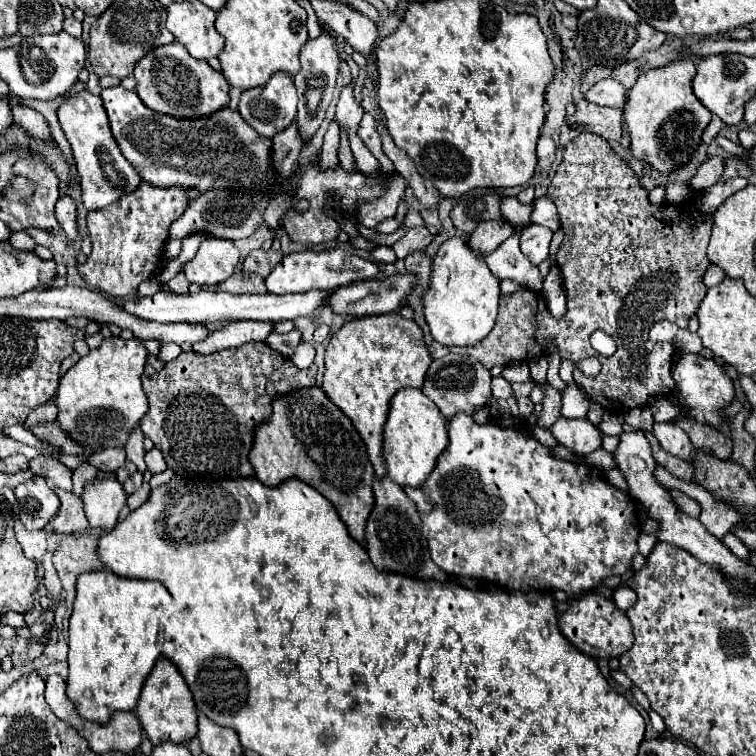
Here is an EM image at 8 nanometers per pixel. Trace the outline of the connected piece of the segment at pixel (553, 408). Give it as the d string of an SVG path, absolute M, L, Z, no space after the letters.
M543 381L541 383L541 389L545 391L545 397L543 397L543 413L539 415L539 421L537 421L537 425L541 425L541 427L551 427L551 423L553 421L557 421L559 419L559 407L561 407L561 393L555 389L555 387L551 387L547 381Z

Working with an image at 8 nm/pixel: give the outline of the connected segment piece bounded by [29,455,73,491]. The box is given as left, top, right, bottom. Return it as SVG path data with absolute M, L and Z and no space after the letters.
M39 455L39 457L29 461L29 469L35 475L43 475L45 479L49 479L49 483L53 487L71 491L71 475L73 475L73 471L69 467L65 467L59 459L49 457L49 455Z

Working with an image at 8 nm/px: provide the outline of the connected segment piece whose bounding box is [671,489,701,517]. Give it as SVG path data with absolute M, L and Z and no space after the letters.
M673 489L673 491L671 491L671 497L675 499L677 507L679 507L683 513L687 513L687 515L691 515L691 517L697 517L697 515L699 515L699 511L701 511L699 503L697 503L695 499L691 499L689 495L685 495L683 491Z

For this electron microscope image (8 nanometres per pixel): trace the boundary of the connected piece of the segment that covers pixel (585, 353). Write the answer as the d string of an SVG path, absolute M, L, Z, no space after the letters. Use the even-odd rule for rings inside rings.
M581 133L573 141L565 145L565 155L561 165L557 167L555 177L551 179L547 187L547 197L555 203L561 229L565 233L565 239L557 253L557 267L563 275L563 283L567 289L567 315L563 319L551 317L547 313L545 299L533 291L519 289L517 293L509 297L501 297L499 301L499 315L495 321L495 327L491 333L477 343L475 347L443 347L441 343L435 343L427 321L423 317L423 305L419 299L419 285L429 283L431 275L431 259L423 253L411 253L405 259L405 267L409 273L417 275L417 283L413 291L407 295L407 305L415 311L415 323L425 333L425 345L433 359L447 355L447 351L471 355L477 359L483 367L495 367L495 365L509 365L509 361L531 361L535 357L541 357L541 353L547 351L547 345L553 341L559 345L561 357L569 357L575 363L587 357L597 357L601 361L601 371L595 377L587 377L579 367L573 371L573 379L579 387L585 389L587 397L595 403L599 403L603 409L615 415L625 415L635 407L645 407L649 397L655 395L673 395L675 393L675 381L671 377L675 347L673 345L659 345L649 341L649 329L653 321L667 319L675 323L677 327L685 329L691 315L697 313L707 287L703 285L703 271L709 267L707 261L707 243L711 235L711 223L713 215L705 215L699 211L695 203L685 205L669 205L663 203L661 207L655 207L647 199L647 191L641 187L639 179L633 175L631 167L617 157L617 153L611 149L607 141L603 141L595 133ZM593 331L605 331L609 333L615 343L617 351L611 357L601 357L589 343L589 337Z

